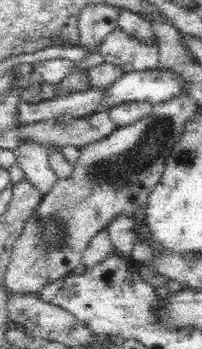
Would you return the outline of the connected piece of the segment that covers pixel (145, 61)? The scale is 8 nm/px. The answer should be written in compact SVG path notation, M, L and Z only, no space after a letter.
M117 26L101 40L97 52L105 58L105 63L118 66L128 73L157 69L158 50L156 38L140 40Z

